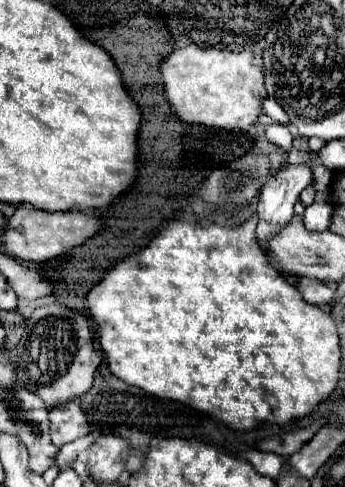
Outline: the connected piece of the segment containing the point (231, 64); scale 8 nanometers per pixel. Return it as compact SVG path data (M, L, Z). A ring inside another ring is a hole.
M198 45L174 49L162 61L162 85L168 101L172 103L172 111L182 121L216 129L246 131L264 113L262 99L268 97L264 89L264 71L258 67L252 51L236 53Z

